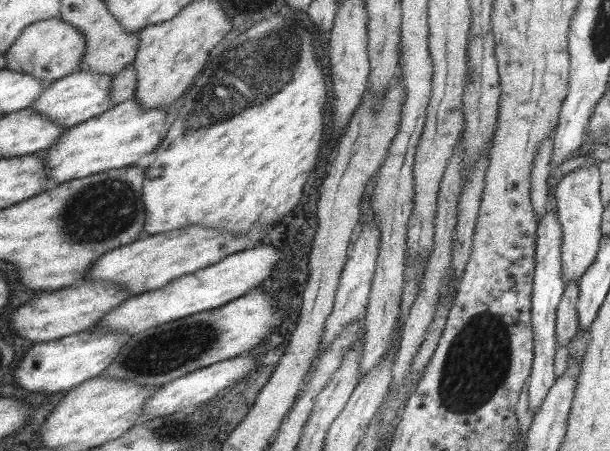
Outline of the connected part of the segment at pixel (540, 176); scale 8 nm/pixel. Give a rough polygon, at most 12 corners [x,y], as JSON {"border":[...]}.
{"border":[[551,132],[537,150],[529,176],[529,199],[537,222],[545,213]]}

